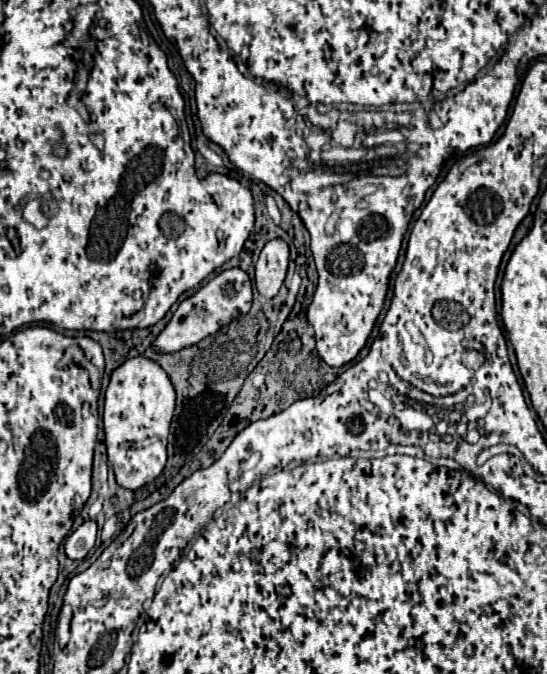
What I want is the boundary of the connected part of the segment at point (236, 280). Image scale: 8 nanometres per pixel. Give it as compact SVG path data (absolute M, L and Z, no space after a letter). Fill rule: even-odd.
M225 269L213 279L209 279L195 295L181 301L181 305L177 307L177 311L173 313L171 321L161 331L153 347L159 353L173 353L183 347L195 345L207 335L213 335L215 331L219 331L223 325L231 323L233 319L245 315L251 309L252 300L253 289L249 275L243 269Z

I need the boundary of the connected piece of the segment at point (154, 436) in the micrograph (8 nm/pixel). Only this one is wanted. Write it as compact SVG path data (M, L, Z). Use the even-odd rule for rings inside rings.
M139 355L123 361L113 371L105 391L103 431L109 465L121 487L135 491L159 477L167 461L167 435L173 411L175 387L159 363Z

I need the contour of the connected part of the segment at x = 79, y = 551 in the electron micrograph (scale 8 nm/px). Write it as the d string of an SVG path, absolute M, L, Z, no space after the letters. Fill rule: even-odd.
M87 519L83 525L79 525L67 539L65 543L65 553L71 559L83 559L91 547L95 545L95 535L97 535L97 523L93 519Z

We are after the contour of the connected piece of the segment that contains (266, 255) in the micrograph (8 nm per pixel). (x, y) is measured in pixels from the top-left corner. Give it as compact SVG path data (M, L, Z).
M281 239L269 241L263 247L259 261L255 265L255 285L257 285L257 291L265 299L271 299L279 293L285 273L287 273L287 265L289 265L287 243Z

